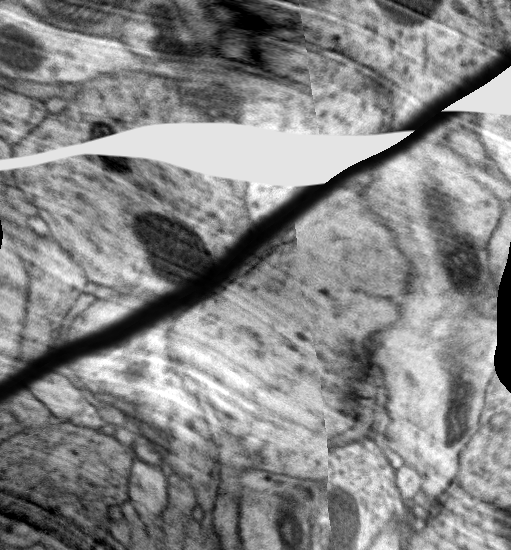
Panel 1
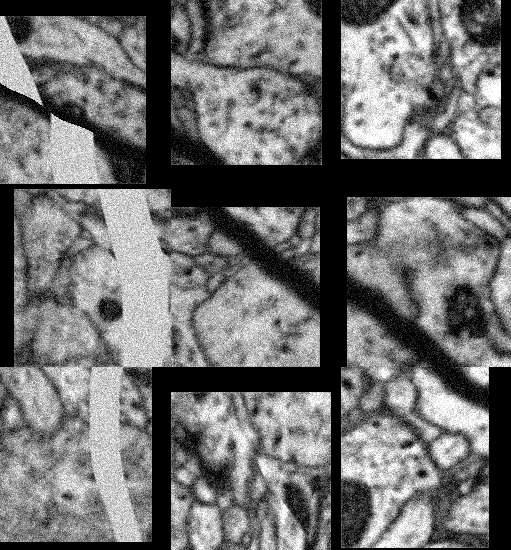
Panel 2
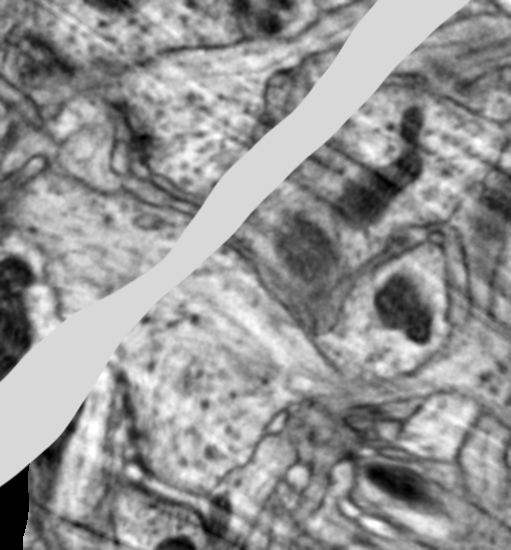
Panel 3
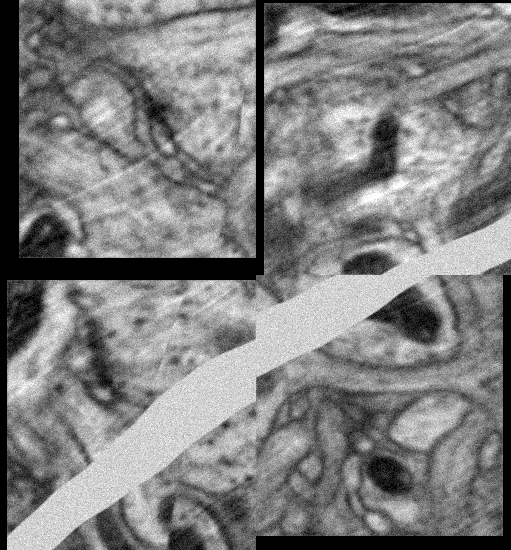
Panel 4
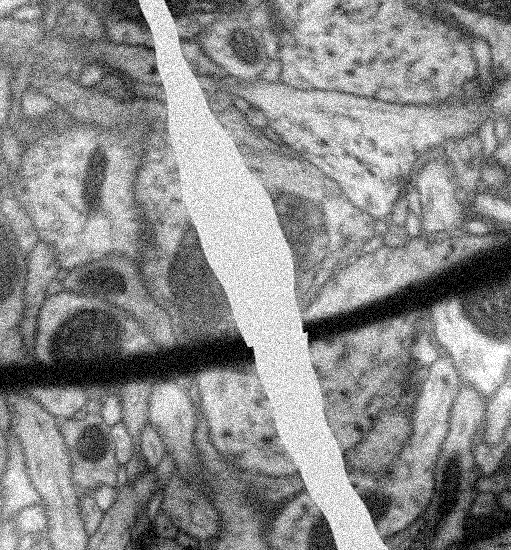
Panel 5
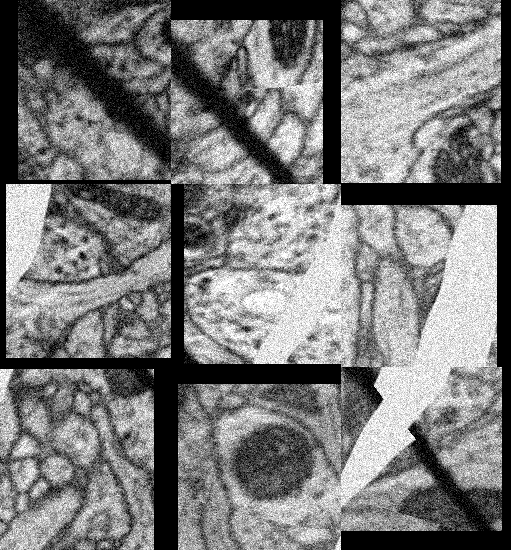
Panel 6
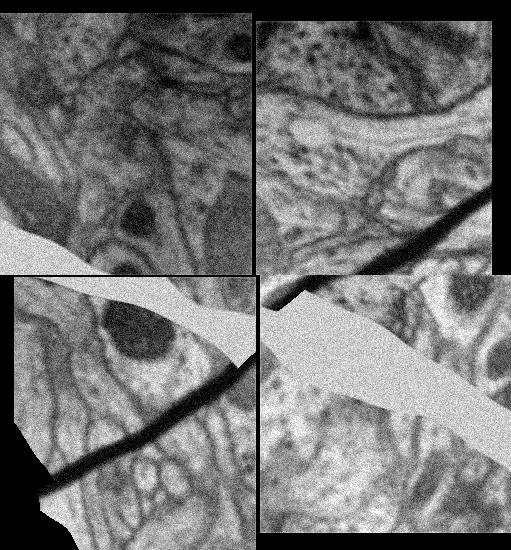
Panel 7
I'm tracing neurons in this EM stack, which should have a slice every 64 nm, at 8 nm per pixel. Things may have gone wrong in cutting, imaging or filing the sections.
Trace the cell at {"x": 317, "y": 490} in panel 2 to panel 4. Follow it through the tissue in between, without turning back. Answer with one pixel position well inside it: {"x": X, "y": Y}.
{"x": 248, "y": 508}

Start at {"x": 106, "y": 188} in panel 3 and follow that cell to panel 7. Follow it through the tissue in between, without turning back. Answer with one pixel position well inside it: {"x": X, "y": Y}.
{"x": 417, "y": 176}

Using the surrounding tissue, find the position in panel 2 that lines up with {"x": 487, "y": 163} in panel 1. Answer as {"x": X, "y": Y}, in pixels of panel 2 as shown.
{"x": 486, "y": 202}

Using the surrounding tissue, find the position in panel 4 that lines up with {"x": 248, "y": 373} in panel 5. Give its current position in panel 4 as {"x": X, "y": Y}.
{"x": 246, "y": 413}

